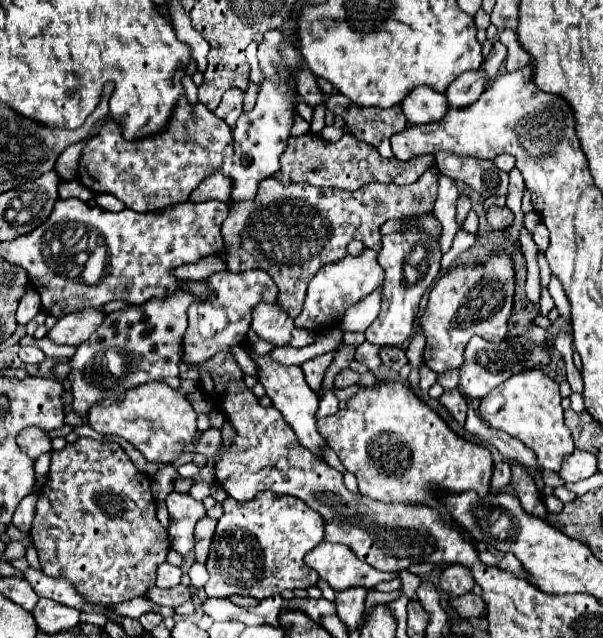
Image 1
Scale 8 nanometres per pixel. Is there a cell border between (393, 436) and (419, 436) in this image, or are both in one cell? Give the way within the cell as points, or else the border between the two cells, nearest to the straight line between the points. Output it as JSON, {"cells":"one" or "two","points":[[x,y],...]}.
{"cells":"one","points":[[406,436]]}

